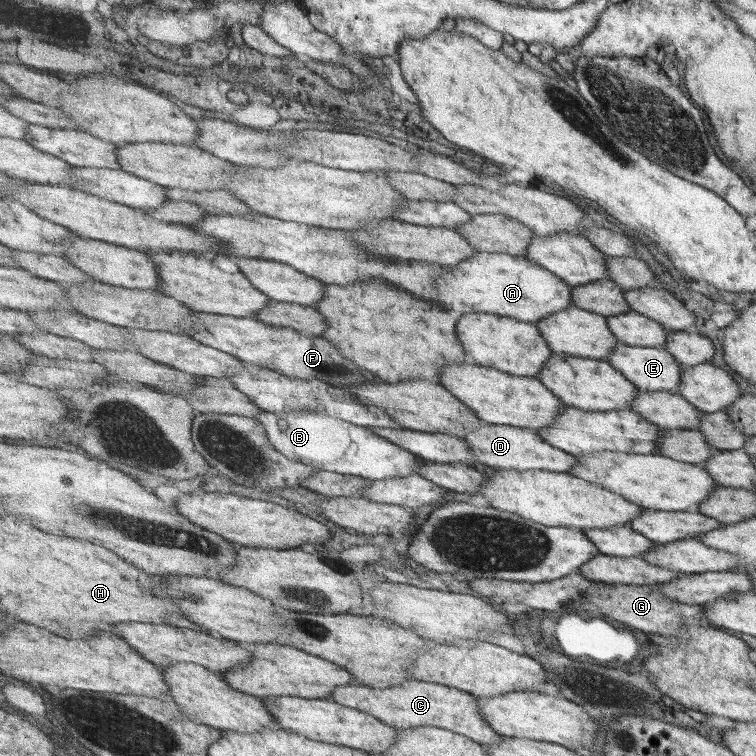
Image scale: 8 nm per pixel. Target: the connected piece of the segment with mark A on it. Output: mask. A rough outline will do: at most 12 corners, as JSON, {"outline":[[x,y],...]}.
{"outline":[[477,251],[438,280],[441,306],[537,323],[573,287],[527,257]]}

